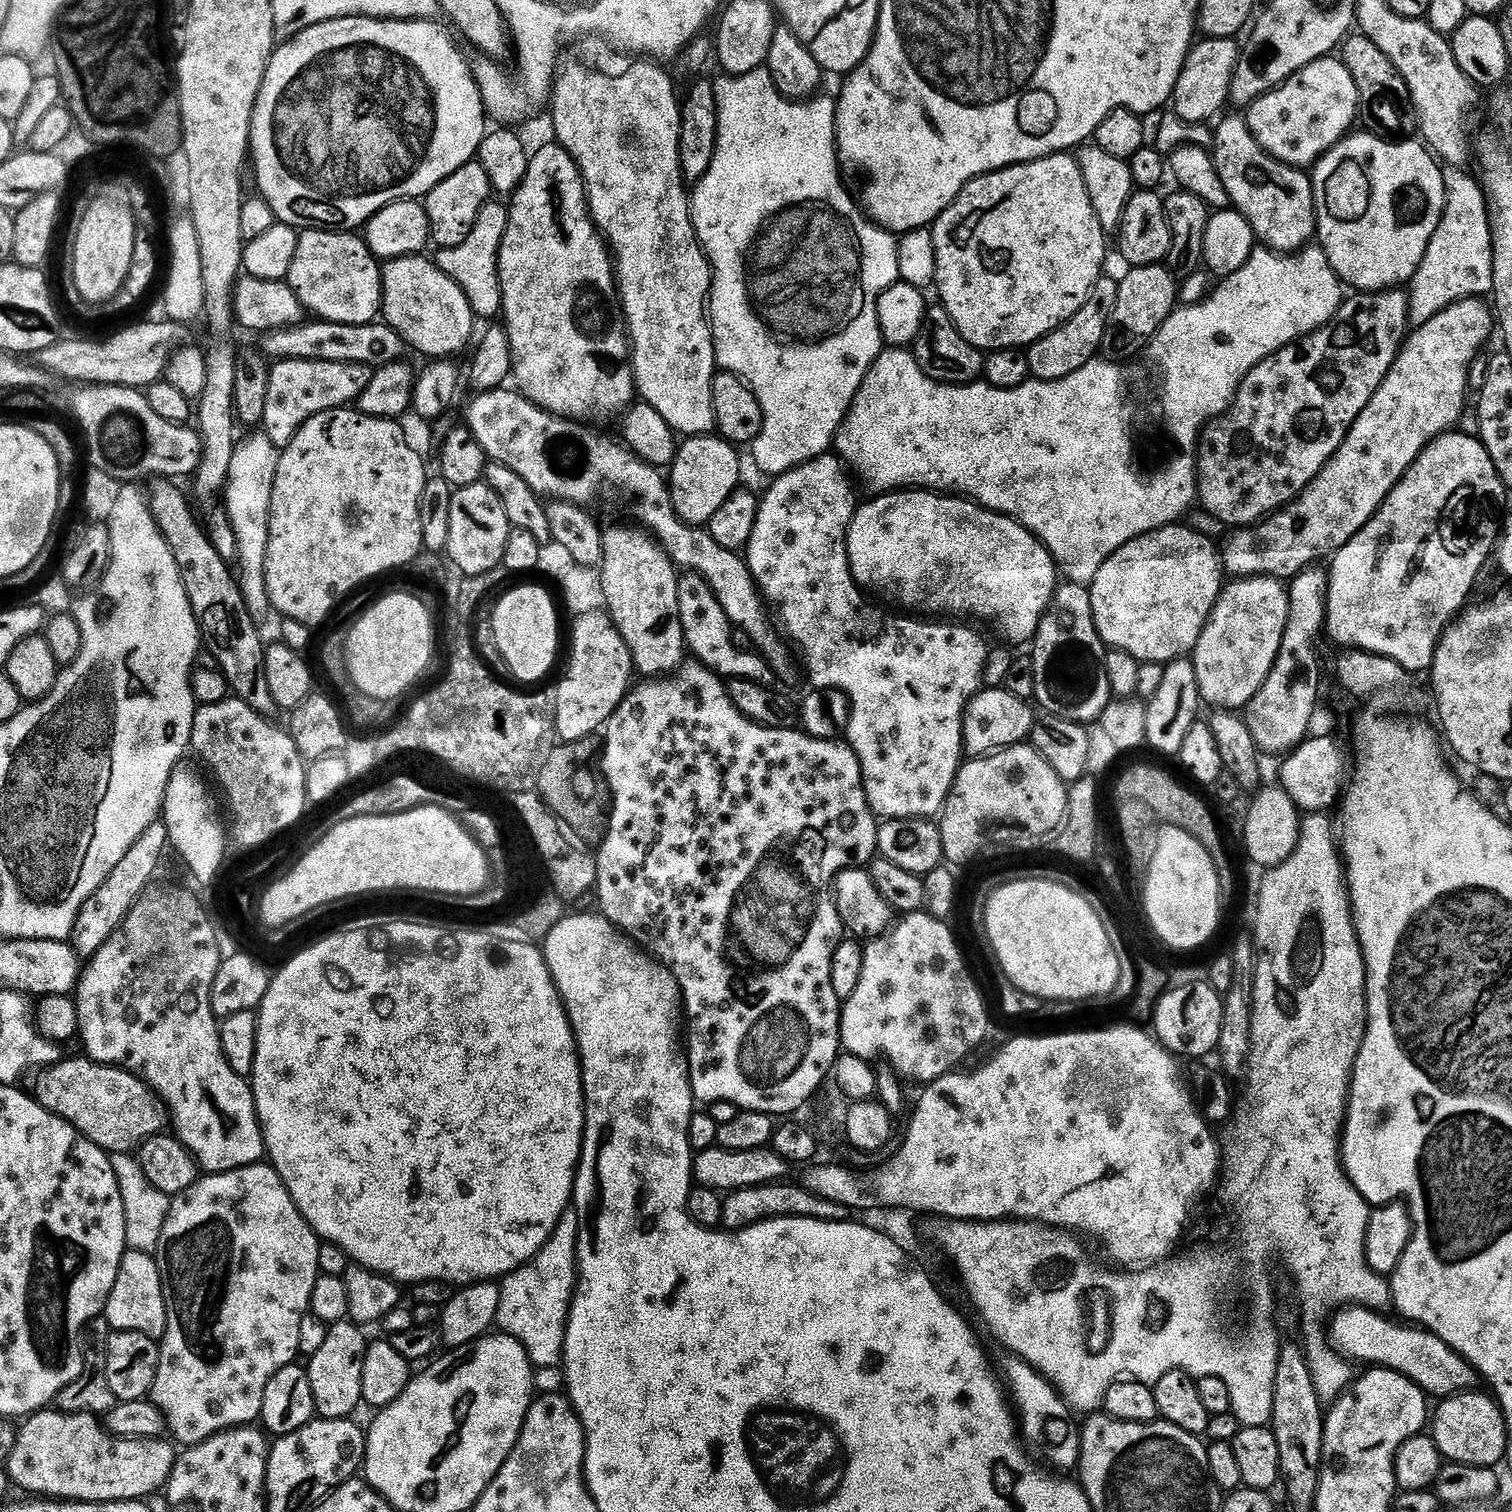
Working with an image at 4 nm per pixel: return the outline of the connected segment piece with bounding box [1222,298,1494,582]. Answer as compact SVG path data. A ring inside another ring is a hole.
M1473 298L1471 300L1459 300L1457 304L1451 304L1446 310L1442 310L1438 314L1434 314L1434 318L1430 318L1430 322L1413 327L1409 331L1403 346L1400 348L1399 354L1396 356L1396 361L1392 364L1392 369L1386 374L1386 378L1382 382L1382 386L1374 394L1374 398L1370 398L1370 402L1362 410L1362 414L1358 414L1358 418L1352 424L1350 431L1344 435L1344 441L1340 444L1335 454L1330 458L1330 462L1326 462L1323 470L1317 474L1314 482L1310 484L1308 489L1300 496L1298 500L1292 501L1286 508L1281 508L1280 511L1272 513L1263 522L1249 526L1243 530L1236 530L1231 533L1232 537L1228 540L1228 545L1223 545L1222 559L1224 561L1224 570L1229 577L1232 578L1247 578L1249 576L1270 576L1281 582L1291 581L1292 577L1305 568L1313 565L1315 560L1322 552L1331 553L1333 550L1345 544L1350 538L1354 538L1354 534L1358 534L1366 526L1366 522L1370 522L1370 518L1382 506L1382 502L1390 494L1390 490L1394 490L1394 486L1401 478L1408 473L1408 468L1422 454L1422 450L1431 444L1438 436L1442 436L1453 431L1452 428L1464 416L1464 403L1468 400L1470 389L1468 387L1468 365L1481 351L1480 348L1484 344L1484 339L1494 332L1494 320L1490 315L1490 308L1483 299Z

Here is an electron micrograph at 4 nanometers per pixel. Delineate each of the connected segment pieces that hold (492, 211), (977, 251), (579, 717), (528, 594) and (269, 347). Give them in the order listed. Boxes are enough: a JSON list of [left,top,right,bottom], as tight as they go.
[[435,202,507,317],[931,154,1108,350],[554,614,634,742],[490,584,560,684],[259,320,405,370]]

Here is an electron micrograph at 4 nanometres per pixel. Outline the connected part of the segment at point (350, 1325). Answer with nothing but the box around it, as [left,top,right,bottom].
[306,1319,370,1420]

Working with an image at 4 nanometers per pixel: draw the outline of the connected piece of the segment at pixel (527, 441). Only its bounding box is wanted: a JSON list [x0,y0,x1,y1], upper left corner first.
[466,386,557,475]

